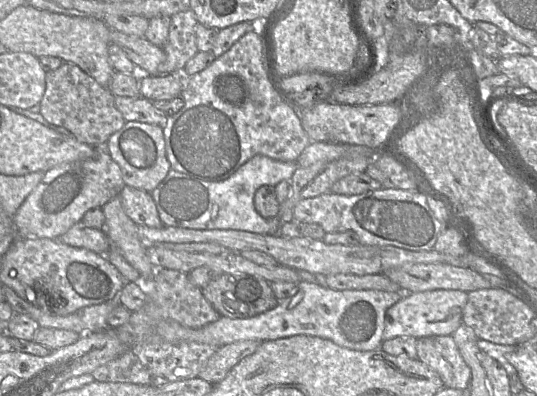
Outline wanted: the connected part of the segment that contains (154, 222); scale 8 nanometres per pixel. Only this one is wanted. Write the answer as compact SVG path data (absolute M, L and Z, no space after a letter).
M125 185L119 196L124 212L137 225L151 228L164 226L151 193Z

